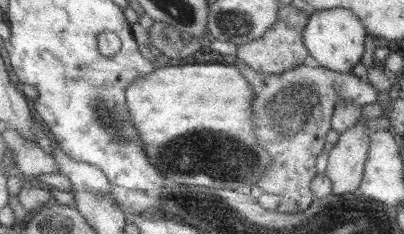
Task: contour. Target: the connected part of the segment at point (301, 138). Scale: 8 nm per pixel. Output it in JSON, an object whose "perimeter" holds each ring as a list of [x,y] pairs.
{"perimeter":[[[239,60],[233,63],[240,74],[247,79],[250,89],[252,89],[252,119],[254,119],[254,133],[257,143],[262,145],[268,153],[270,153],[271,164],[266,167],[266,171],[256,182],[258,187],[264,194],[274,194],[281,197],[289,197],[295,201],[298,209],[305,210],[310,204],[312,194],[310,193],[310,181],[316,177],[317,172],[314,167],[316,157],[320,155],[322,146],[324,145],[324,137],[330,131],[329,121],[334,111],[336,101],[354,101],[356,105],[363,106],[374,104],[376,102],[384,102],[379,91],[372,87],[366,79],[356,77],[352,73],[334,72],[322,67],[307,67],[306,65],[298,65],[293,69],[284,71],[280,74],[264,74],[256,73],[248,68]]]}

